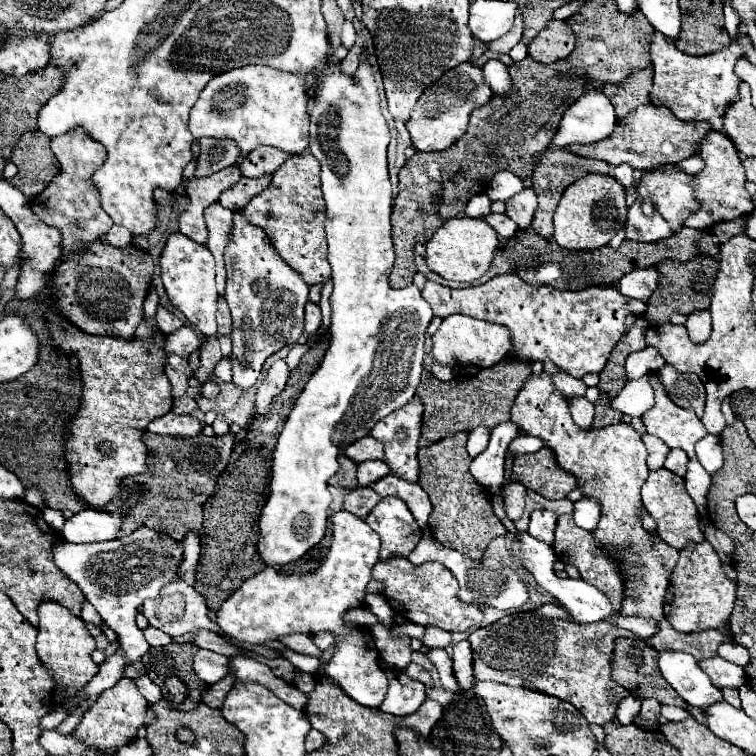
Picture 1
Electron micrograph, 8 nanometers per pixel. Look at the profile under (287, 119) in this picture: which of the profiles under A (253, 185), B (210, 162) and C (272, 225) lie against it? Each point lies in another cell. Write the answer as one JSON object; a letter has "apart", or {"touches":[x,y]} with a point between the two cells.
{"A":"apart","B":{"touches":[223,139]},"C":{"touches":[298,154]}}

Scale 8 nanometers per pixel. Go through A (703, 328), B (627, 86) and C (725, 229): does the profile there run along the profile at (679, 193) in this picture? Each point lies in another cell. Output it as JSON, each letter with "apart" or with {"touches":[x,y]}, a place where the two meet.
{"A":"apart","B":"apart","C":"apart"}

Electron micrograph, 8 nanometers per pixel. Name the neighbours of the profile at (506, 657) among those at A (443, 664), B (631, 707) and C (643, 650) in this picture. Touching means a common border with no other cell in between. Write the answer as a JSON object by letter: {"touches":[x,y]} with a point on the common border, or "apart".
{"A":"apart","B":{"touches":[619,704]},"C":{"touches":[611,669]}}

